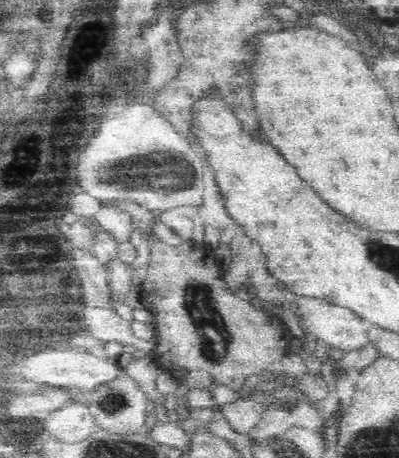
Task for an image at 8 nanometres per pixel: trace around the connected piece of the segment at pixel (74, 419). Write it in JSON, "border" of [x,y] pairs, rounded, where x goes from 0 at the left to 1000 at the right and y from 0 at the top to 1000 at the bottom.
{"border":[[[178,878],[110,910],[103,930],[120,948],[163,965],[198,965],[218,956],[243,930],[226,891],[208,878]]]}

